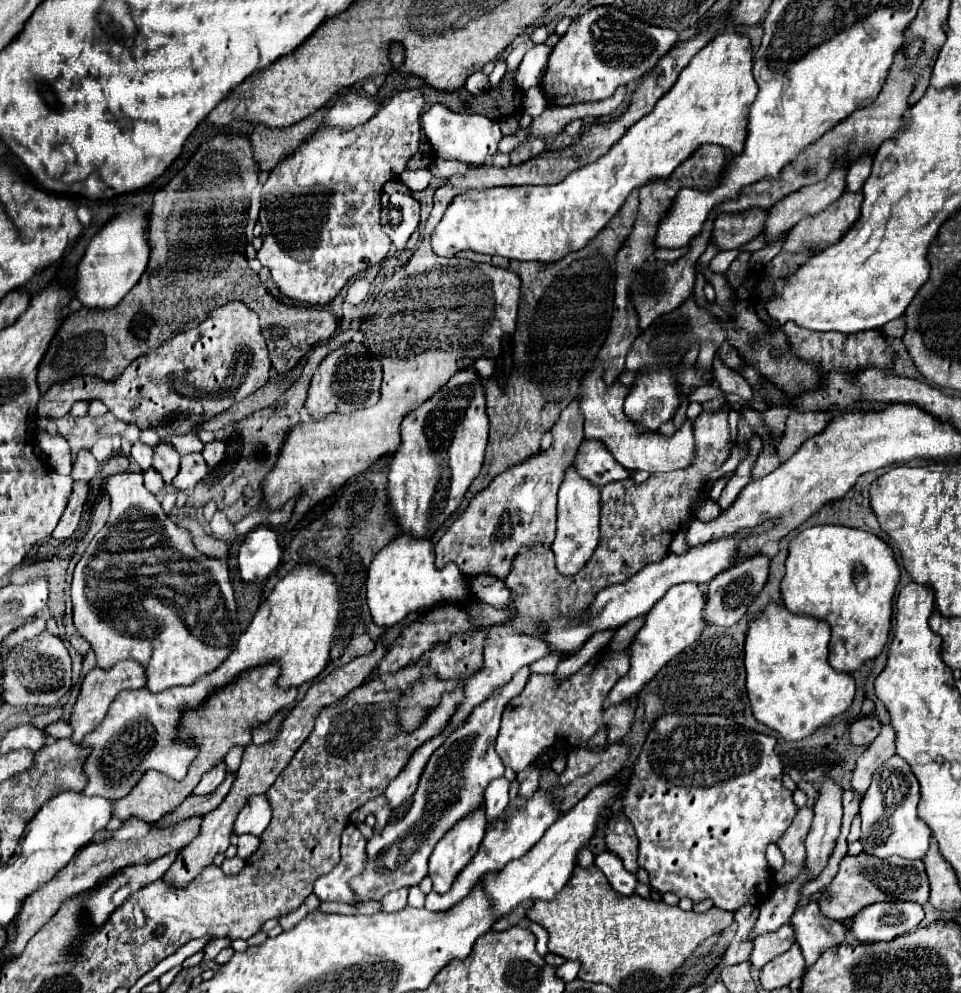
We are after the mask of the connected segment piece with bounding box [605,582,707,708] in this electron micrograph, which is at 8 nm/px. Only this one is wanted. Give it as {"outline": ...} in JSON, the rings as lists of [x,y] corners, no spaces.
{"outline":[[[689,582],[689,584],[673,586],[659,600],[659,604],[655,604],[655,610],[647,612],[645,624],[635,634],[635,638],[631,640],[631,646],[629,646],[629,650],[631,650],[629,652],[629,664],[631,664],[629,672],[611,688],[611,692],[605,700],[605,708],[617,706],[619,702],[629,702],[629,700],[637,698],[639,692],[649,684],[649,680],[661,670],[661,666],[665,666],[671,658],[675,658],[691,642],[695,642],[695,638],[699,638],[699,634],[707,626],[701,620],[703,606],[705,606],[705,592],[701,590],[699,584]]]}

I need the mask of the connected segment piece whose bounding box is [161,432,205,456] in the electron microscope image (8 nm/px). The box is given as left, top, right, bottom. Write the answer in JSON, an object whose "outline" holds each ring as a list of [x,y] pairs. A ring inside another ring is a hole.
{"outline":[[[193,432],[179,434],[179,436],[163,436],[161,442],[173,446],[181,456],[183,456],[183,454],[191,454],[191,452],[201,452],[203,446],[205,446],[205,444],[199,440],[199,436],[193,434]]]}

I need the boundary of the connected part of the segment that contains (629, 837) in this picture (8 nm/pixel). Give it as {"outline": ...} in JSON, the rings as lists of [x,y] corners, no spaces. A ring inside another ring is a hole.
{"outline":[[[622,813],[613,814],[605,824],[607,850],[623,860],[625,870],[637,872],[637,836],[629,820]]]}

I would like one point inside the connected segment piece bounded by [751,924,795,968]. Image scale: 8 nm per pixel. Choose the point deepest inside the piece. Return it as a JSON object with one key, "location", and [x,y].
{"location":[768,946]}

